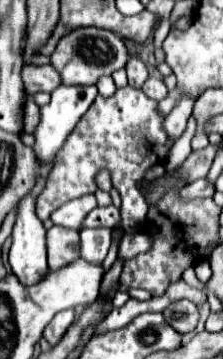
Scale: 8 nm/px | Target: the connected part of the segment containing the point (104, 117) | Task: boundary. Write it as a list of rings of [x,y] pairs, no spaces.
[[[117,89],[113,97],[97,97],[93,105],[87,109],[79,125],[71,131],[63,149],[59,149],[53,171],[47,177],[47,185],[37,197],[35,213],[41,221],[49,219],[49,215],[65,205],[71,199],[77,199],[85,193],[95,193],[95,175],[101,169],[109,169],[113,177],[113,187],[121,193],[125,223],[121,227],[125,233],[139,231],[145,225],[147,203],[143,203],[143,195],[137,189],[137,181],[143,179],[145,171],[153,165],[161,163],[173,145],[173,141],[163,131],[163,117],[157,113],[157,101],[151,101],[141,89]]]

